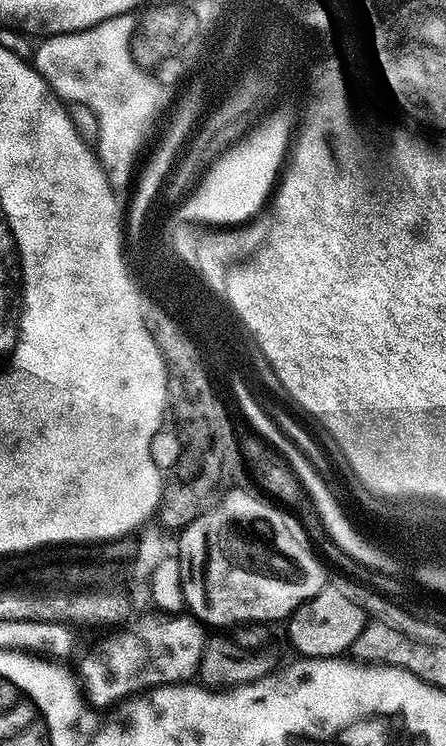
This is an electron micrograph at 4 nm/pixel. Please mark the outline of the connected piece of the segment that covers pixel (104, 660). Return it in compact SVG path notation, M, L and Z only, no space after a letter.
M152 610L149 616L140 616L129 628L121 632L112 630L108 637L97 648L88 652L88 657L78 667L78 676L82 681L82 690L88 702L98 710L108 710L149 688L157 688L163 684L183 684L191 681L199 673L202 654L206 643L205 625L191 614L165 614Z

